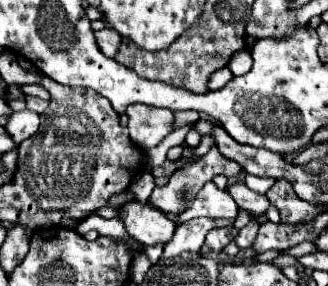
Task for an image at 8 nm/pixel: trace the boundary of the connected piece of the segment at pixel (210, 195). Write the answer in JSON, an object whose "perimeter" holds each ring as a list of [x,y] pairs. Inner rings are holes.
{"perimeter":[[[208,181],[200,191],[198,197],[192,201],[190,209],[180,213],[174,219],[174,225],[192,219],[192,217],[226,217],[234,219],[238,215],[238,207],[234,205],[234,199],[228,195],[228,191],[218,189],[212,181]]]}

